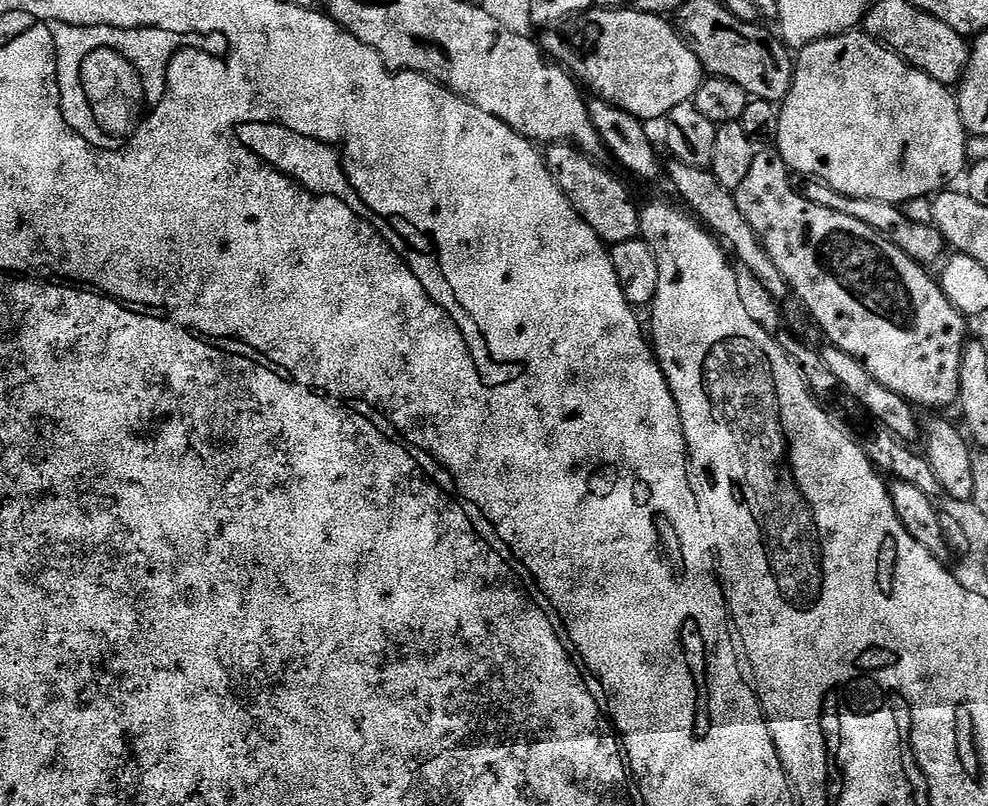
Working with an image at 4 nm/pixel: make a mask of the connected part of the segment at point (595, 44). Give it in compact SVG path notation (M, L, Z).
M628 6L619 8L616 12L592 8L575 21L576 28L569 30L568 40L562 33L556 32L560 30L545 31L548 33L545 34L544 40L542 39L542 48L553 61L567 68L589 93L592 91L593 97L621 108L635 120L663 121L670 114L670 110L674 110L674 106L689 103L706 79L704 67L694 54L694 50L690 50L679 31L669 21L668 25L664 20L667 19L663 15L638 12Z

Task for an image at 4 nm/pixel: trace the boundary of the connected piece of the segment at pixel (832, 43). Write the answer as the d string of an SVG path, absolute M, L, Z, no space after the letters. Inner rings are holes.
M863 30L844 32L841 36L831 36L825 40L819 40L813 44L807 44L799 49L794 60L792 85L788 91L788 97L779 105L778 130L774 137L775 147L778 149L779 159L787 162L793 173L801 172L813 181L828 184L834 190L838 190L844 196L854 198L866 198L867 200L881 200L897 206L903 206L909 200L931 197L941 190L947 189L948 184L956 175L963 173L966 168L964 159L968 156L968 143L970 137L962 126L960 111L956 105L956 96L945 85L940 84L934 78L930 78L922 70L918 70L912 64L908 64L896 52L879 44L875 38Z

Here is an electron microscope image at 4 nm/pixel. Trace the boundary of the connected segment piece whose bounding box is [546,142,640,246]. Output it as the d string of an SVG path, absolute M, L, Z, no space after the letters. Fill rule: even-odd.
M561 142L550 144L546 148L548 169L558 182L562 194L570 198L574 210L598 234L605 245L611 246L618 242L630 242L640 236L640 208L632 201L628 188L612 172L607 172L599 163L599 159L588 156L575 144Z

